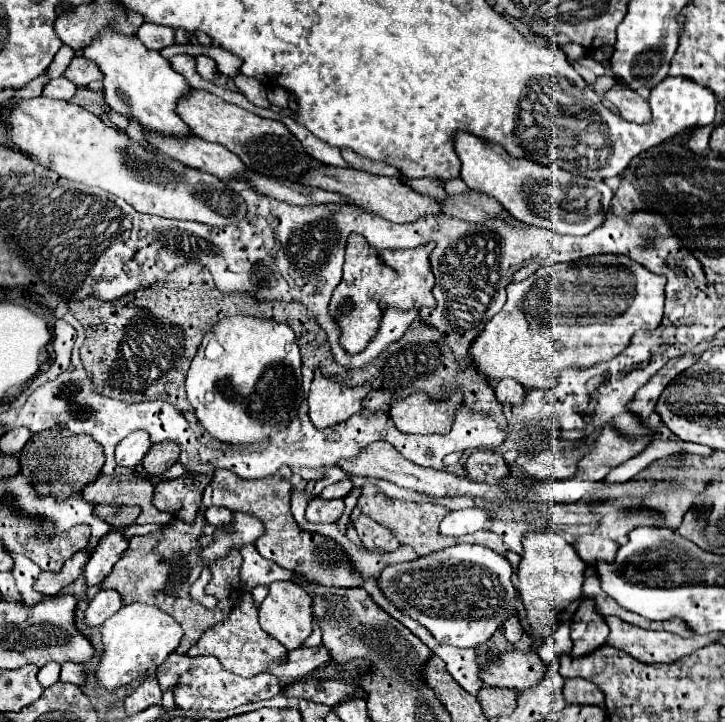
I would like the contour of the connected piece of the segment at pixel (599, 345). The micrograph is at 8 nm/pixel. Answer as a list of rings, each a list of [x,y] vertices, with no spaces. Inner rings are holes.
[[[563,263],[541,267],[531,277],[519,283],[509,283],[507,303],[471,345],[471,359],[491,385],[499,379],[511,377],[525,389],[551,389],[561,369],[591,367],[593,363],[609,361],[629,345],[635,331],[655,331],[663,317],[665,283],[667,279],[663,275],[633,269],[633,273],[615,273],[615,285],[603,283],[591,289],[563,289]]]

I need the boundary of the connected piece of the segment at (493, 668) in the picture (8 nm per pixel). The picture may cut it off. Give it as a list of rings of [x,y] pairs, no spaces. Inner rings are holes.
[[[519,649],[501,653],[495,663],[479,671],[479,677],[485,685],[497,685],[515,691],[523,691],[539,683],[541,675],[545,675],[545,665],[539,659],[539,655],[533,651]]]

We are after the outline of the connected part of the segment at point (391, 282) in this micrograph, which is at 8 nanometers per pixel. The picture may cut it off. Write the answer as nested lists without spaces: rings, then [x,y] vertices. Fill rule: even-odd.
[[[351,233],[347,239],[345,249],[345,265],[343,265],[343,279],[335,287],[329,313],[339,323],[343,337],[341,343],[349,353],[359,353],[367,347],[371,337],[377,333],[381,315],[387,307],[399,309],[421,309],[421,307],[435,307],[433,299],[433,273],[429,267],[429,253],[433,251],[435,243],[425,243],[415,249],[373,249],[367,239],[359,233]]]

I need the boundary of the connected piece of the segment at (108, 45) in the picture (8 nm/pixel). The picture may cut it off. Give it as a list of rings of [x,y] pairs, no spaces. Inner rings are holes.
[[[105,27],[87,49],[83,57],[95,61],[103,73],[105,101],[119,115],[129,115],[139,125],[167,133],[167,135],[191,135],[189,127],[175,113],[177,99],[189,91],[189,85],[183,75],[173,71],[167,59],[161,53],[145,49],[137,35],[123,35],[111,27]]]

